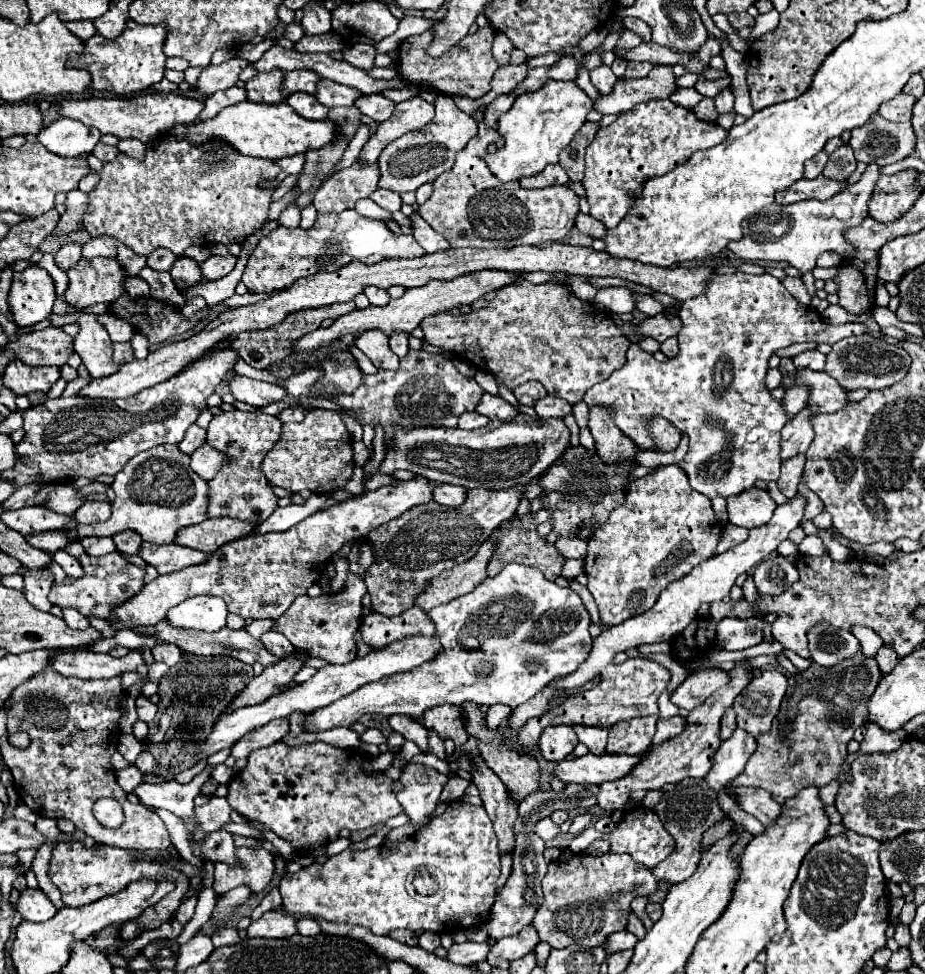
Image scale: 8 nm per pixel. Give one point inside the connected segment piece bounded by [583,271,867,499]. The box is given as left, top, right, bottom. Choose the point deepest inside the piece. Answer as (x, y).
(713, 390)

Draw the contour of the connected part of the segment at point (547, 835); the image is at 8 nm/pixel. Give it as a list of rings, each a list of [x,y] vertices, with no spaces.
[[[545,817],[545,819],[541,819],[541,821],[537,823],[535,833],[537,833],[543,841],[551,841],[557,833],[561,833],[561,829],[559,829],[557,823],[553,823],[549,817]]]

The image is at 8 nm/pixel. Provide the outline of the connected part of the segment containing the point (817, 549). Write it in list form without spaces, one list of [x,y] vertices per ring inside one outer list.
[[[816,535],[806,536],[798,546],[801,555],[822,556],[828,550]]]

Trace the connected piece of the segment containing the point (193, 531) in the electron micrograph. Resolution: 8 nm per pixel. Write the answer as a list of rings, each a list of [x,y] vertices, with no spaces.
[[[217,517],[217,519],[207,519],[201,525],[191,525],[181,529],[177,533],[175,543],[203,553],[213,553],[221,545],[241,539],[253,531],[255,527],[249,525],[249,521],[233,521],[227,517]]]

